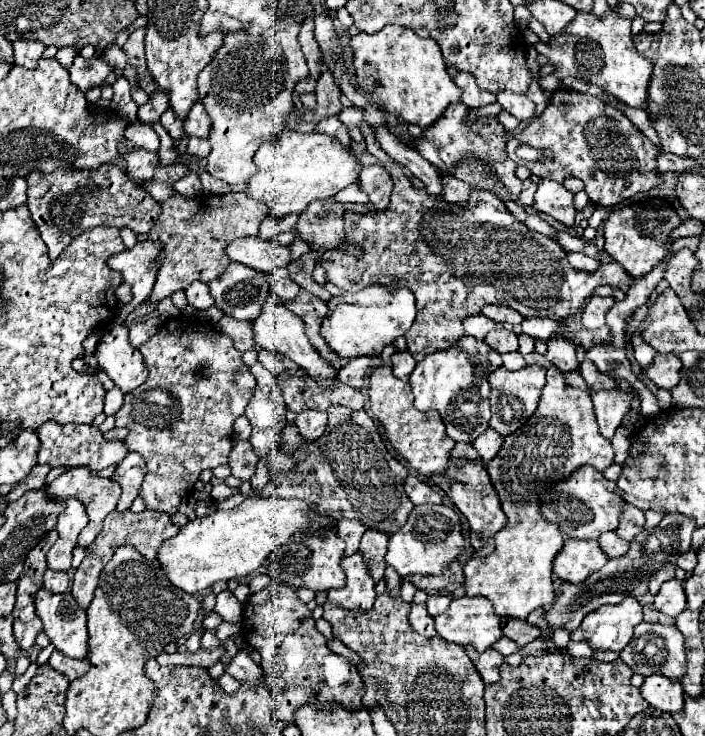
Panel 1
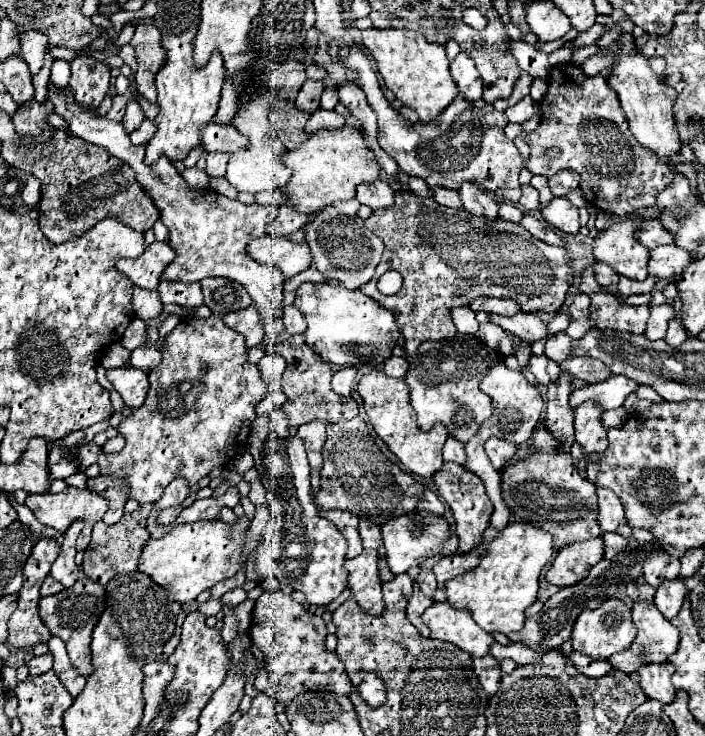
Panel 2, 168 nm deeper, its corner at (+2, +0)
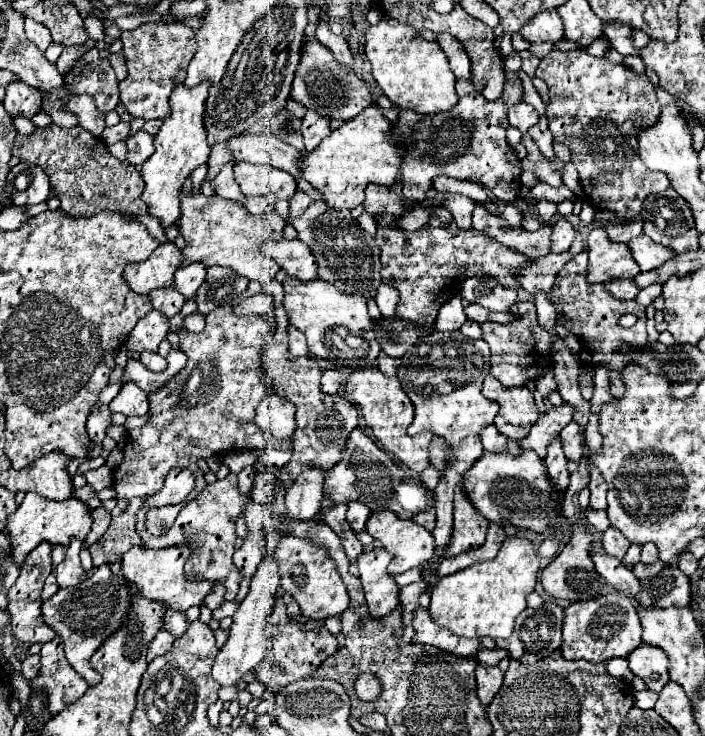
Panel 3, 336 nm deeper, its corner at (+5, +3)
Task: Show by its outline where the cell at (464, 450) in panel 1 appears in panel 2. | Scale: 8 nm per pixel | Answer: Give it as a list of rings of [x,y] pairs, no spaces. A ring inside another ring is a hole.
[[[449,438],[443,446],[443,460],[445,462],[455,462],[455,464],[465,464],[465,460],[467,460],[465,444],[455,440],[455,438]]]

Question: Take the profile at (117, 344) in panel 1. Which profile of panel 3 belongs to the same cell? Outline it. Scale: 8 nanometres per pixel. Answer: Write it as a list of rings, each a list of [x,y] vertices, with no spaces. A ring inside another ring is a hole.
[[[124,383],[122,391],[108,405],[112,413],[122,415],[146,415],[148,413],[148,395],[134,383]]]

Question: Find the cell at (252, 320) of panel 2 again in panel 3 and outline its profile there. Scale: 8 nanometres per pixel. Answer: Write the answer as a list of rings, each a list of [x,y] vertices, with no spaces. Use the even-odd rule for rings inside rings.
[[[266,293],[248,297],[234,307],[234,313],[238,315],[266,315],[270,311],[272,311],[272,299]]]

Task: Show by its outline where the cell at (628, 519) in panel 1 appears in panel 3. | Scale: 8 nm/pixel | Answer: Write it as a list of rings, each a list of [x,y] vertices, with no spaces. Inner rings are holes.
[[[594,467],[590,473],[588,489],[590,489],[590,507],[592,509],[606,509],[606,481],[604,481],[598,467]]]

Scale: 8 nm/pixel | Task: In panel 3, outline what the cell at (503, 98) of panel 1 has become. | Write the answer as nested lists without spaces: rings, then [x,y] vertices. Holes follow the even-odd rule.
[[[518,103],[512,105],[512,109],[508,111],[508,123],[516,129],[520,129],[522,133],[526,133],[532,125],[538,123],[538,111],[528,105],[528,103]]]

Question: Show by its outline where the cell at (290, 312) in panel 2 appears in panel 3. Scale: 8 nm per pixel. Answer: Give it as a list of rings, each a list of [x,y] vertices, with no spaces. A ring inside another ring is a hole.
[[[290,327],[290,329],[288,329],[288,337],[290,337],[290,353],[292,353],[292,355],[308,355],[306,337],[304,337],[302,331]]]

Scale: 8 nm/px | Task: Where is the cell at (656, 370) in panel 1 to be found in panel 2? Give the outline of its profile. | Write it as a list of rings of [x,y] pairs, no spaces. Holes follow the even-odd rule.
[[[619,374],[619,376],[611,376],[605,382],[599,384],[589,384],[585,388],[579,388],[577,392],[573,392],[573,406],[577,408],[577,404],[581,404],[581,400],[597,400],[603,408],[611,410],[611,408],[619,408],[623,404],[623,400],[637,390],[637,382]]]

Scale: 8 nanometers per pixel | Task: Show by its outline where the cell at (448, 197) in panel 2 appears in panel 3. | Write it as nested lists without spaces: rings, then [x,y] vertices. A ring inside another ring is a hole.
[[[448,195],[444,199],[446,209],[454,215],[454,221],[460,229],[470,229],[472,227],[472,211],[474,211],[474,201],[464,197],[464,195]]]

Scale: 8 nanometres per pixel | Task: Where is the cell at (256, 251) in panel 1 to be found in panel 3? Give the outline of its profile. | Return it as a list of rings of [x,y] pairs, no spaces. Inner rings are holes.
[[[282,239],[276,243],[268,243],[264,247],[264,251],[290,277],[296,277],[300,281],[312,281],[318,277],[318,265],[316,265],[316,259],[314,259],[310,247],[298,239],[294,239],[294,241]]]

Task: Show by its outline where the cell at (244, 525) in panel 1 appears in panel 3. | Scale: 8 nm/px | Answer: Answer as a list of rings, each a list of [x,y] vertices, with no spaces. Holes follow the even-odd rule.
[[[176,545],[176,547],[166,547],[166,549],[142,549],[142,547],[132,547],[122,555],[122,575],[132,581],[140,593],[146,599],[160,601],[174,611],[186,611],[192,605],[200,605],[204,597],[210,593],[212,583],[208,581],[186,581],[184,577],[184,563],[188,559],[190,551],[186,545]]]

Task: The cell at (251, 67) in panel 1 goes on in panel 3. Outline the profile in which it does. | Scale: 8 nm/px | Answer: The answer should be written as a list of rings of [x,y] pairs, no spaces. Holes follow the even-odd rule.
[[[242,161],[234,167],[234,173],[246,197],[290,199],[296,193],[296,179],[272,165],[252,165]]]

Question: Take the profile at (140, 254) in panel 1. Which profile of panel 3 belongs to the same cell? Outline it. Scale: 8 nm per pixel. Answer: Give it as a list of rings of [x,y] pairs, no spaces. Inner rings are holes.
[[[166,241],[144,261],[144,265],[128,265],[126,281],[128,287],[138,295],[148,295],[154,289],[170,287],[174,283],[174,273],[182,263],[182,251]]]

